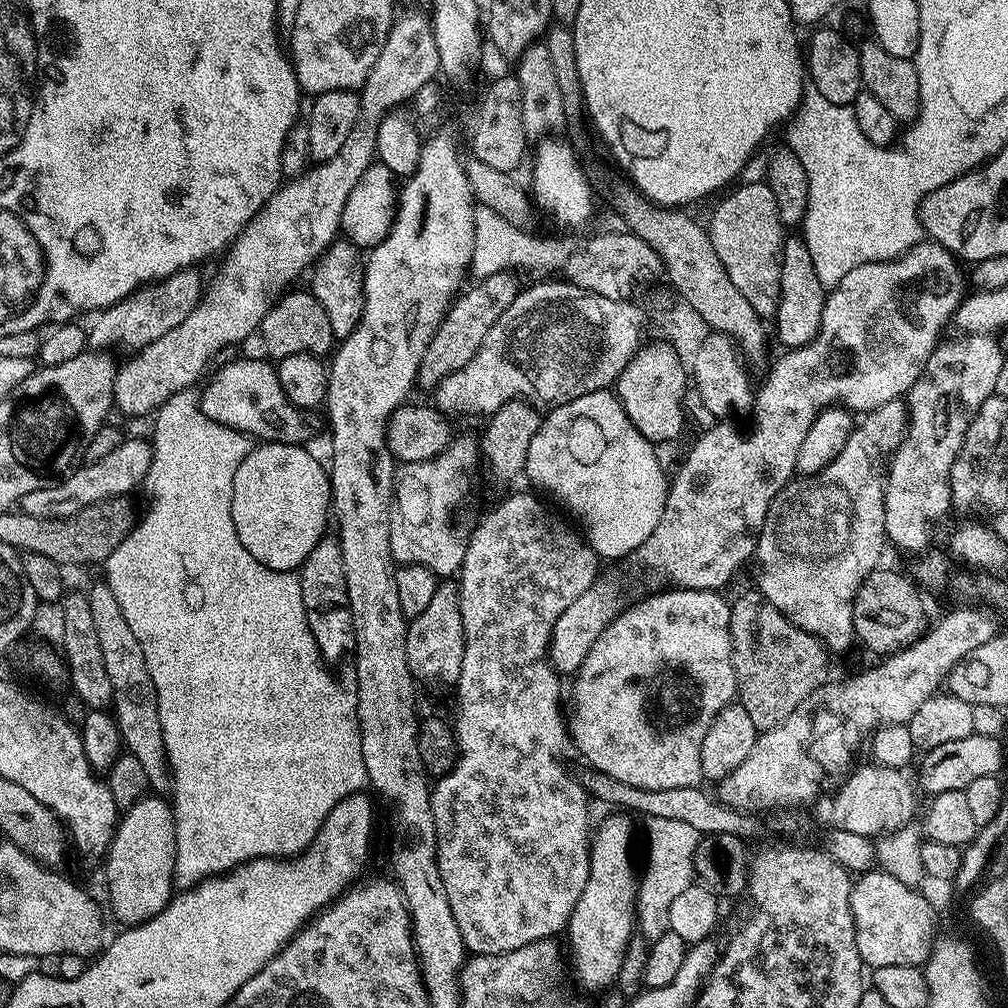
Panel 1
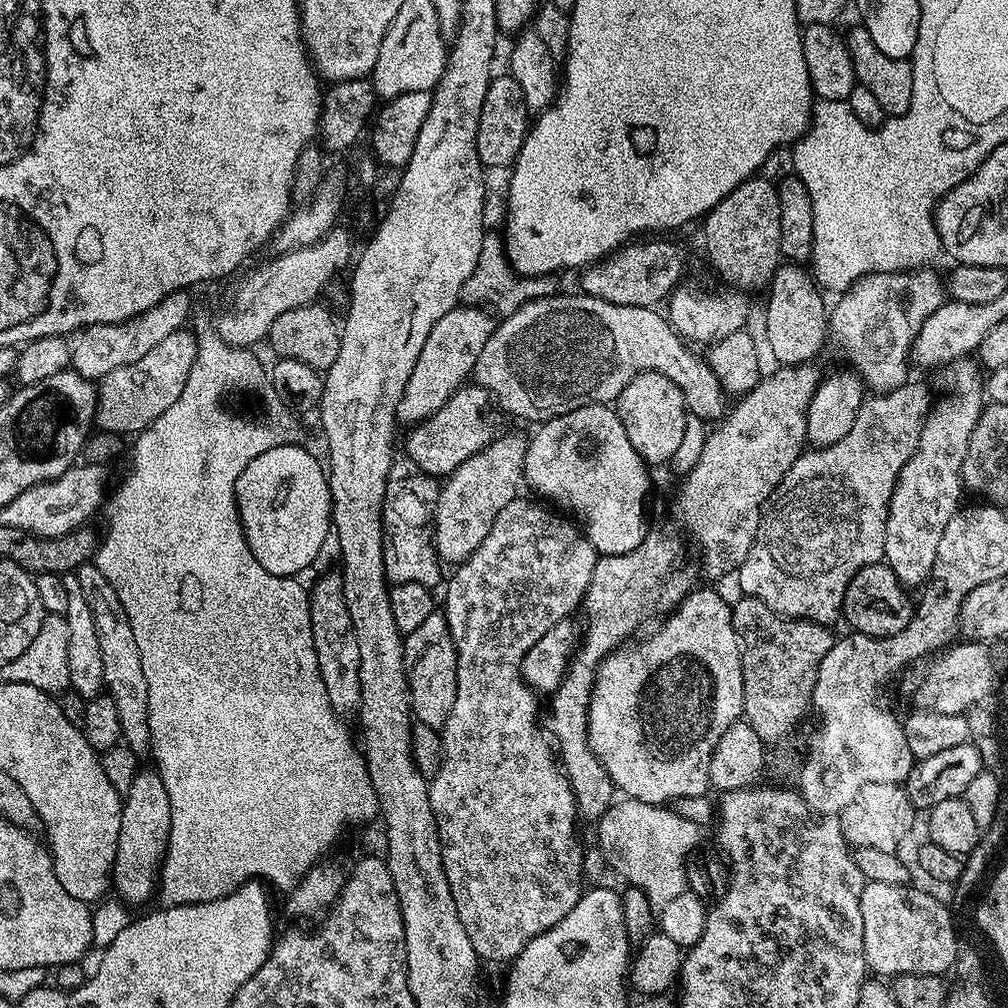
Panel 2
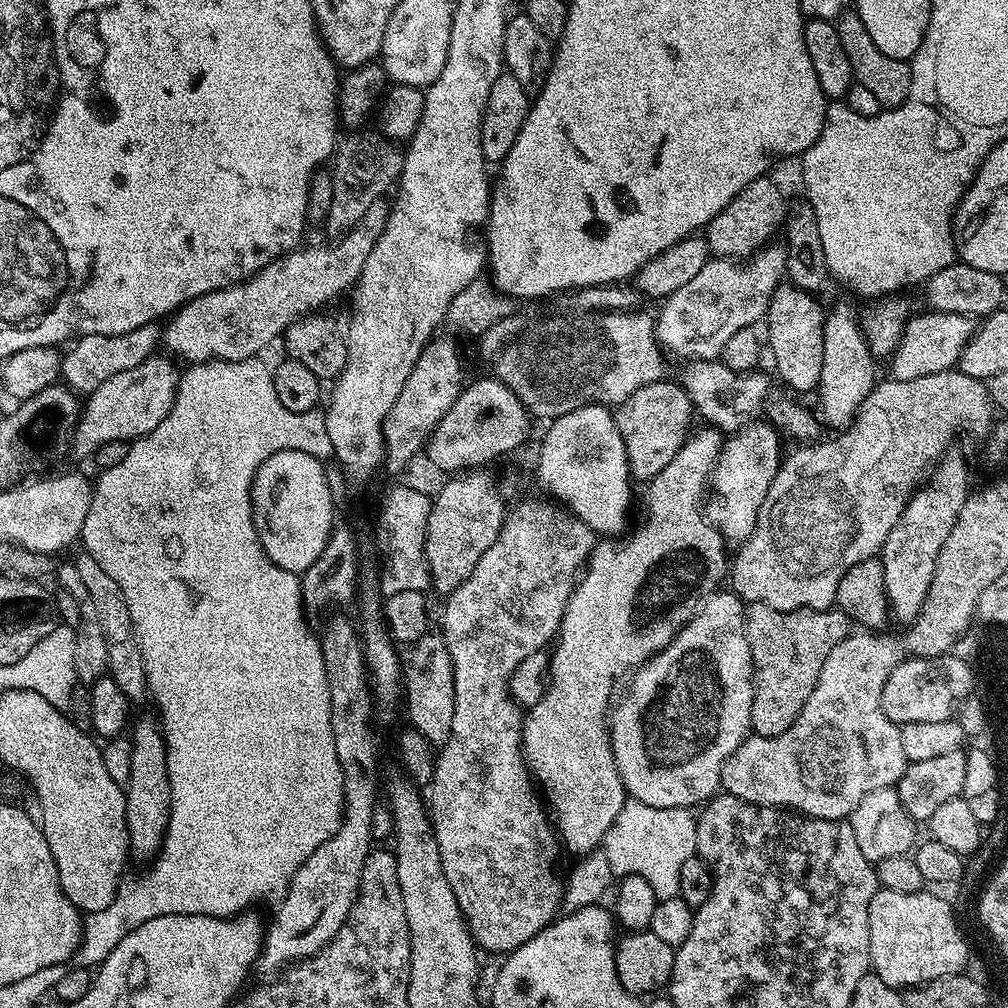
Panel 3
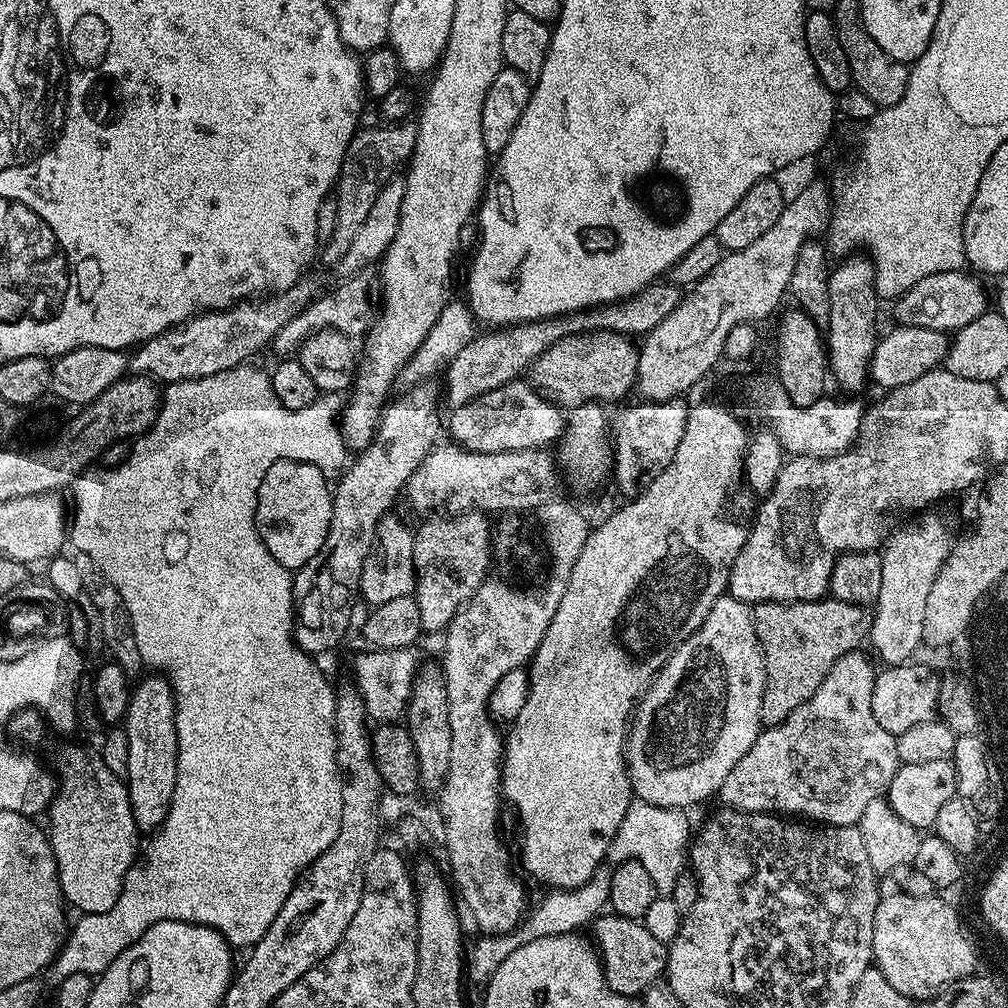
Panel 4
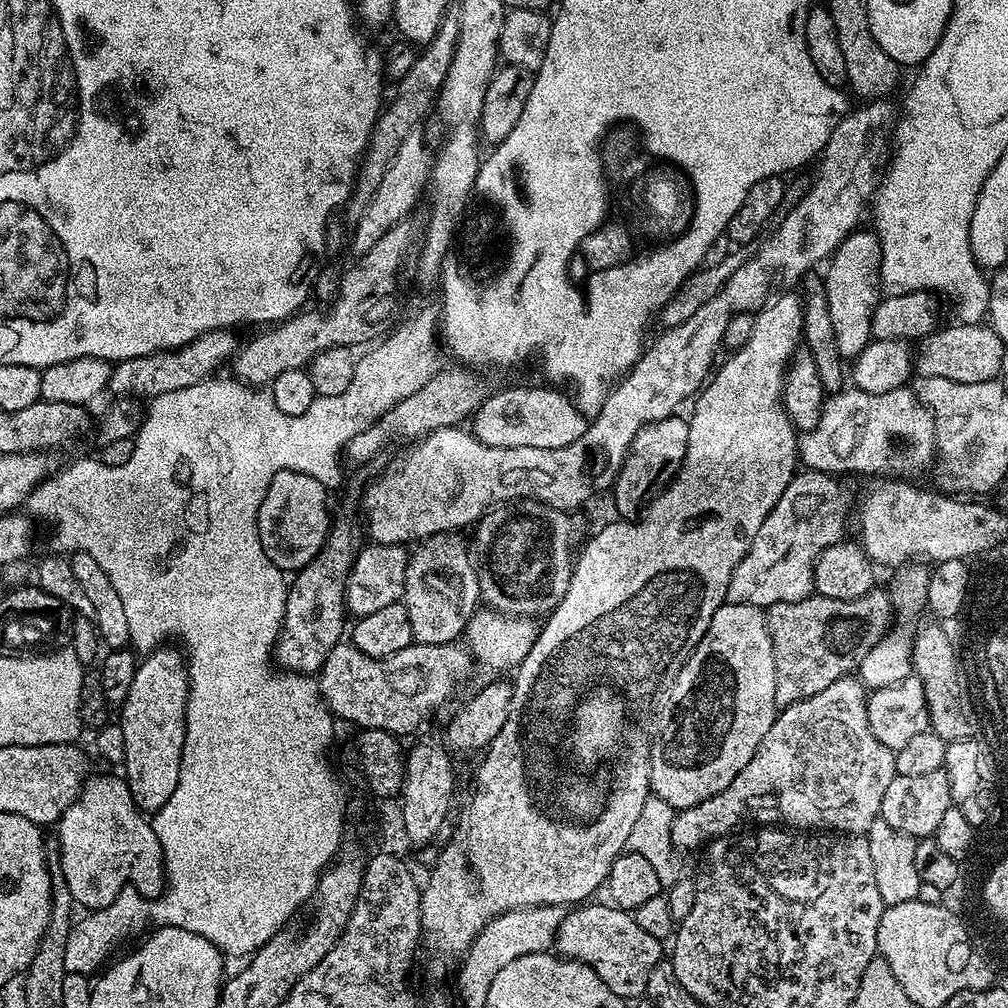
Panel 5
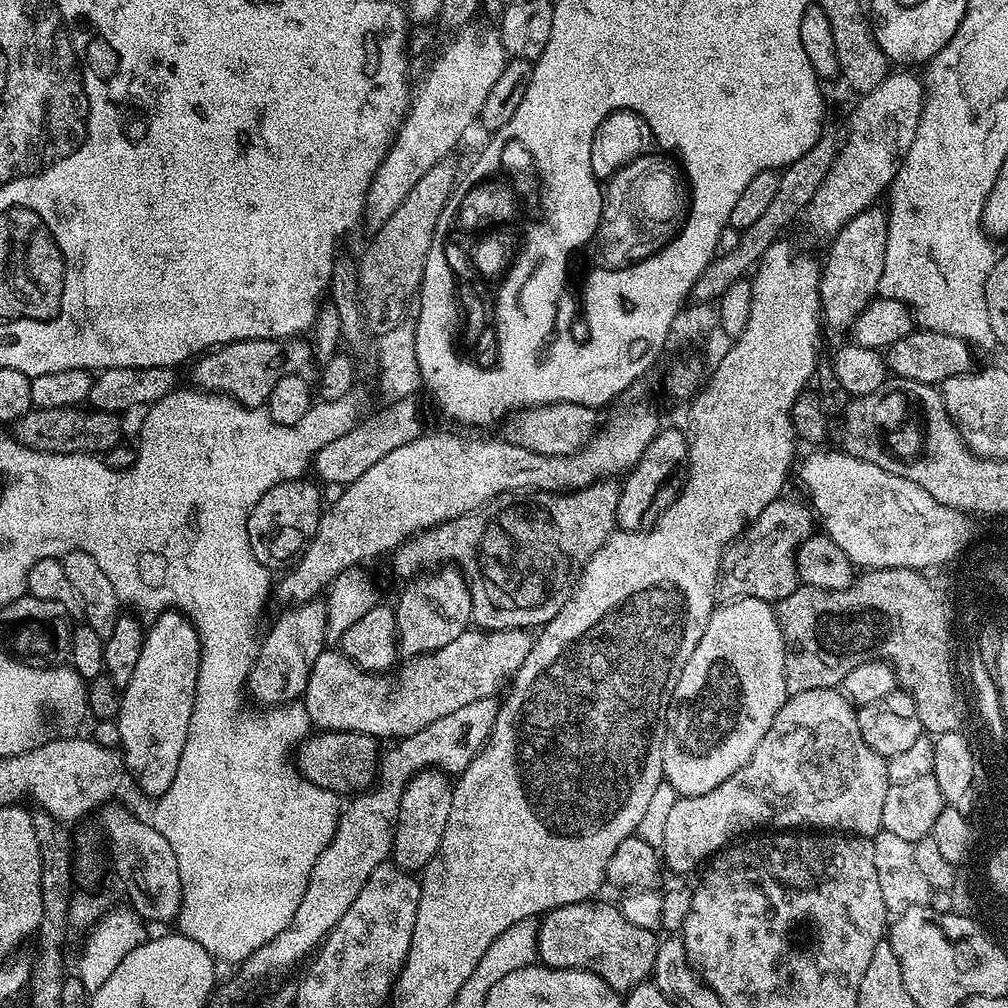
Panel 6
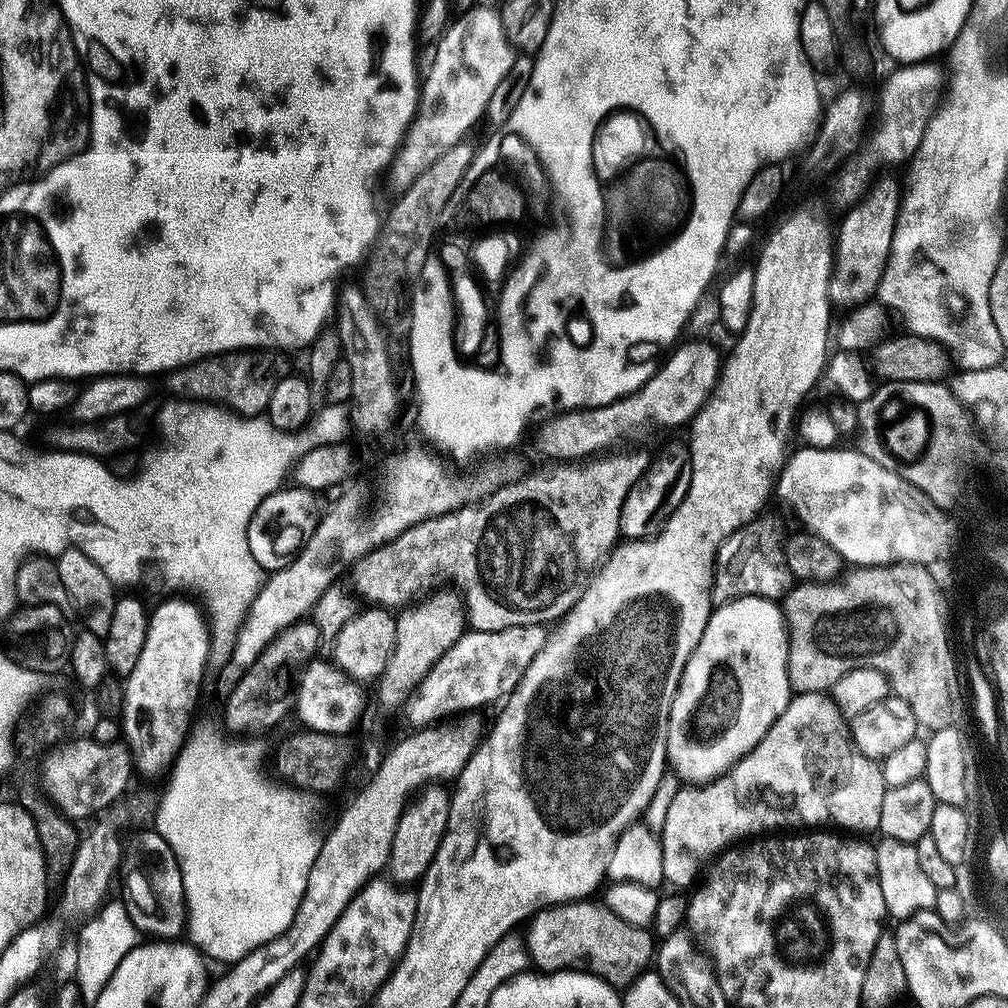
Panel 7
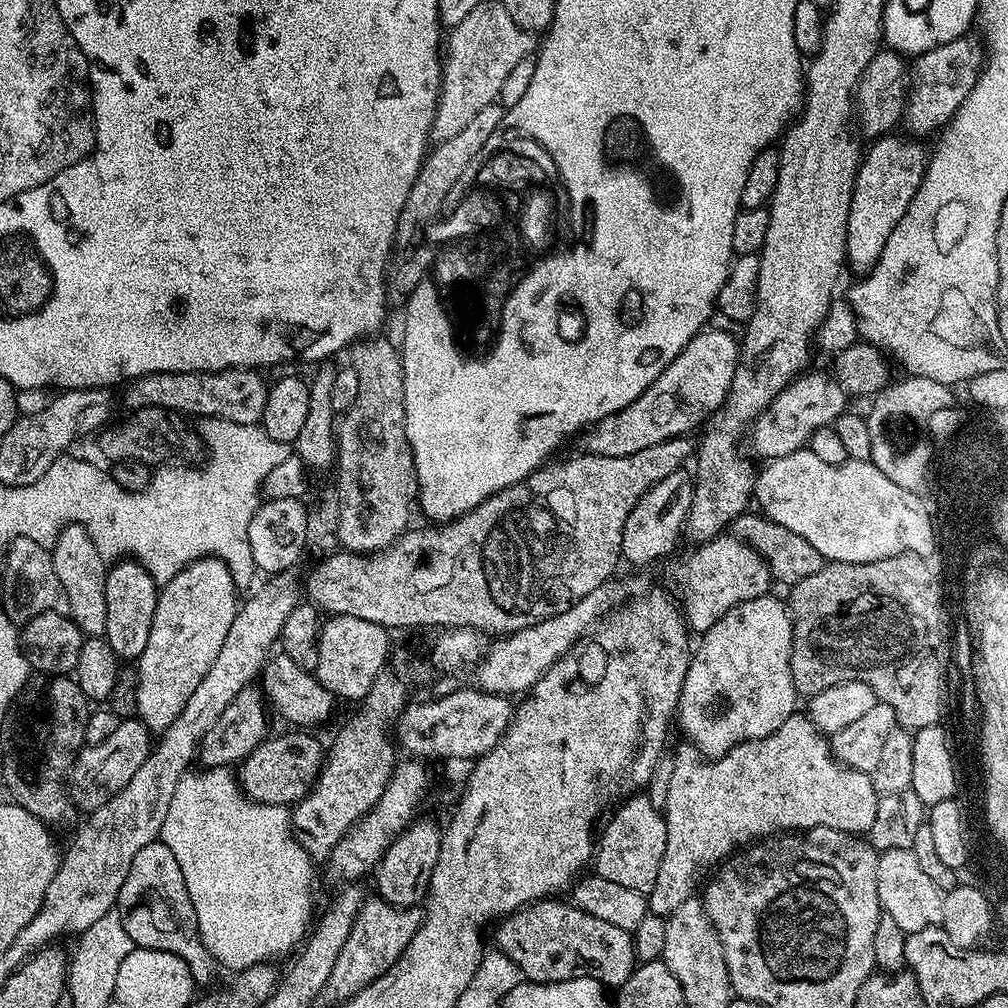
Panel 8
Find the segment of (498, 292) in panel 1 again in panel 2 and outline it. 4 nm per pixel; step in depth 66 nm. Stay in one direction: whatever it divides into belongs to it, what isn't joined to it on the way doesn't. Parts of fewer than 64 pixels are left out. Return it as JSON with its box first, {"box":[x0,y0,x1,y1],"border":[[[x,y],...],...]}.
{"box":[396,306,497,425],"border":[[[457,306],[434,322],[434,330],[430,330],[430,335],[426,337],[422,354],[418,354],[418,362],[414,362],[414,370],[410,370],[406,390],[398,402],[396,419],[401,425],[422,423],[430,418],[430,414],[442,410],[448,399],[469,383],[476,371],[478,358],[497,323],[497,317],[484,306]]]}

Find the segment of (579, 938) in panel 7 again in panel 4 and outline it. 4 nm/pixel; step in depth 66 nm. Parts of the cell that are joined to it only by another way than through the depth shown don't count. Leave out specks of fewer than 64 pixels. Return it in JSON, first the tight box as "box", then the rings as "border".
{"box":[590,914,667,997],"border":[[[604,914],[591,925],[590,930],[593,932],[591,935],[594,937],[594,947],[600,964],[604,967],[604,981],[610,991],[623,996],[639,997],[667,971],[667,945],[655,938],[650,930],[646,930],[641,921]]]}

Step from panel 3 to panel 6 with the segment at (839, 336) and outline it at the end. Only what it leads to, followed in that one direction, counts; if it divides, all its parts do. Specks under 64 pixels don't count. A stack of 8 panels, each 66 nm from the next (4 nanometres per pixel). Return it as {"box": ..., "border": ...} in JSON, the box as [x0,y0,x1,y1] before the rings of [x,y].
{"box":[820,206,888,329],"border":[[[880,206],[867,208],[862,214],[850,218],[850,222],[846,222],[846,226],[842,226],[842,230],[831,237],[829,244],[832,245],[828,248],[828,257],[822,260],[823,268],[820,273],[820,312],[825,325],[851,329],[868,304],[877,298],[882,270],[886,266],[887,237],[888,217],[885,209]]]}

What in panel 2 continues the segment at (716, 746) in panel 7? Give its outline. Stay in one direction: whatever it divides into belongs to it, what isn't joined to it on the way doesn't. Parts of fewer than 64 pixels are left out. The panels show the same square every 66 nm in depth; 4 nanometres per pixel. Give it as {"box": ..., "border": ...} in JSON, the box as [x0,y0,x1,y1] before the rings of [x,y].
{"box":[588,587,744,806],"border":[[[697,587],[661,624],[664,625],[653,636],[646,637],[641,644],[625,643],[613,650],[600,664],[600,668],[596,671],[596,681],[592,687],[592,697],[588,703],[588,744],[594,750],[598,760],[602,762],[602,766],[606,766],[606,774],[610,774],[613,785],[619,791],[621,788],[621,793],[625,797],[664,806],[669,802],[675,802],[677,799],[691,795],[703,796],[709,791],[708,775],[714,746],[718,746],[722,734],[726,734],[730,725],[737,723],[743,717],[744,687],[742,686],[740,639],[736,637],[736,631],[732,625],[732,610],[729,601],[724,601],[714,589]]]}

